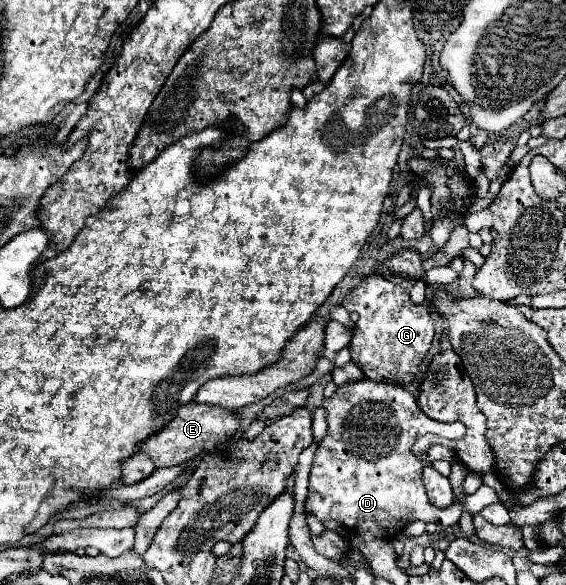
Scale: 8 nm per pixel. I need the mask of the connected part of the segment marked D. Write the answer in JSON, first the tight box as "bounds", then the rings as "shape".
{"bounds":[305,379,499,539],"shape":[[[369,379],[357,381],[357,383],[347,383],[347,385],[337,387],[337,393],[333,397],[323,399],[323,407],[327,409],[327,415],[325,415],[327,417],[327,435],[323,437],[323,441],[315,453],[315,461],[313,461],[311,475],[309,475],[309,495],[305,501],[305,511],[317,515],[319,521],[335,519],[353,533],[371,533],[381,539],[393,539],[399,531],[403,531],[415,519],[421,519],[425,523],[433,521],[441,527],[447,527],[447,525],[455,525],[459,521],[459,517],[463,515],[463,511],[469,511],[471,515],[475,515],[483,507],[499,501],[497,493],[487,485],[481,485],[475,493],[465,495],[463,503],[459,499],[455,499],[445,509],[433,505],[427,499],[425,485],[421,481],[423,463],[421,463],[421,459],[415,457],[411,447],[425,433],[437,433],[445,439],[459,439],[465,435],[465,425],[461,425],[459,421],[439,423],[439,421],[425,417],[417,405],[415,397],[411,393],[407,393],[401,385],[375,383]]]}

